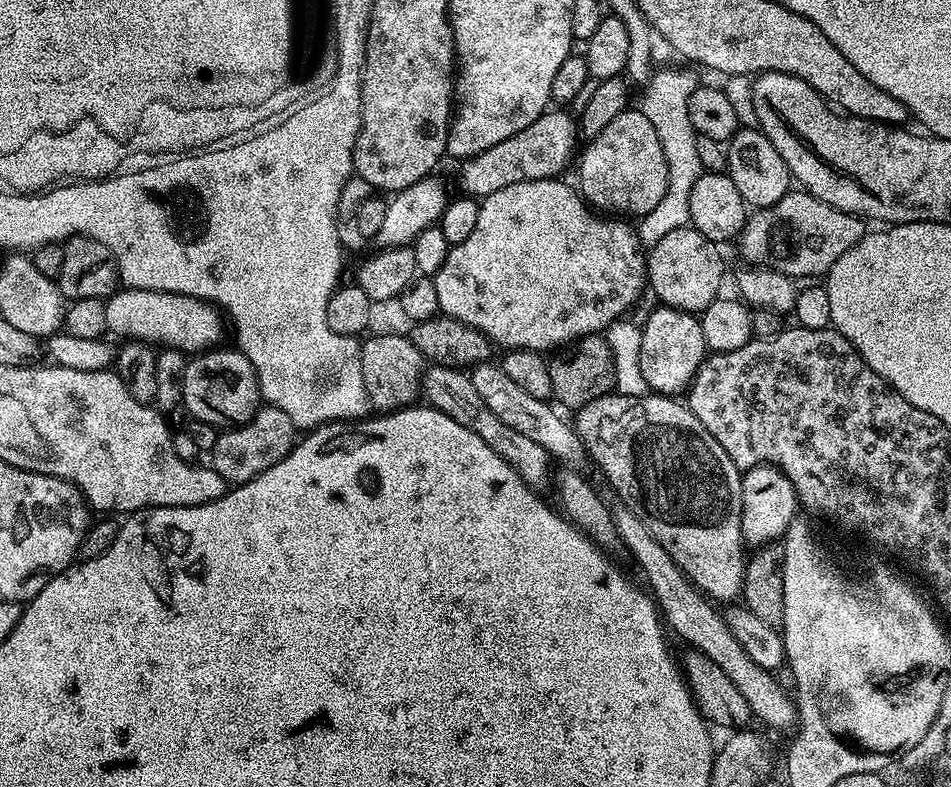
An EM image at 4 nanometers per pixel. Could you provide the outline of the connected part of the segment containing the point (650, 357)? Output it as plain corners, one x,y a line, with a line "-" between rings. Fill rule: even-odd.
656,306
642,321
641,336
641,372
649,389
662,396
675,397
683,393
706,359
699,319
691,312

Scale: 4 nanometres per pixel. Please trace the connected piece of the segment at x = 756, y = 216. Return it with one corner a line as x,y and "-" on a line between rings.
789,190
778,202
749,215
738,244
754,259
751,261
787,276
823,277
865,234
866,224
861,217
838,210
806,191

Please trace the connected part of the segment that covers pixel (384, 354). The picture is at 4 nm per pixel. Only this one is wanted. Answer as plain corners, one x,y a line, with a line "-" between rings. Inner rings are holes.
369,335
360,345
360,361
362,378
366,382
366,394
370,394
373,409
381,413
394,412
409,407
415,401
412,399
421,395
426,361
418,346
414,346
408,336

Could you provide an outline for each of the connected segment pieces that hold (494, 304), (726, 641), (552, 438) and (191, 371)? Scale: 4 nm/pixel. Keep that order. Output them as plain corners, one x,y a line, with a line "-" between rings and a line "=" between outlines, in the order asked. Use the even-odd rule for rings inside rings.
563,179
551,180
527,180
526,182
514,182
514,186
506,186
503,190
494,190
494,194
483,197
480,200
478,210
478,222
466,242
451,245
448,249
448,257
435,274
435,282
438,286
438,306
445,316
454,318
458,322
466,322
466,326
474,326
480,332
486,334
493,345
501,349
529,348
535,352
556,350
567,345
582,336
603,333
608,324
621,319
624,312
640,296
640,291
646,288
646,252
640,242
640,237
635,231
627,228
625,221
620,218
601,218
586,203
583,196
575,187
563,184
=
613,503
611,510
619,543
621,545
624,543
628,547
629,554
644,571
649,584
647,587
667,627
671,631
673,628
686,643
693,644
691,647
695,651
705,655
726,674
727,678
730,678
731,682
734,682
734,686
749,703
752,715
757,721
760,719
766,727
773,728
776,732
788,732
791,728
793,731
798,724
797,701
795,699
792,701
788,697
787,690
775,680
776,676
771,671
758,666
754,659
746,654
742,643
738,642
731,632
729,621
716,613
717,605
709,600
680,569
678,562
674,562
672,555
666,550
666,546
662,546
662,542
658,542
658,538
650,534
648,524
642,522
642,518
638,518
638,514
634,514
634,510
630,510
625,504
=
487,362
475,365
469,373
474,390
478,390
478,398
482,398
482,402
486,402
486,406
490,406
490,410
494,410
494,414
498,414
498,418
502,422
506,422
506,426
518,430
518,434
538,442
538,446
542,446
542,450
548,452
549,457
555,461
561,462
563,465
576,466
579,465
581,458
584,458
585,446
575,427
559,416
551,407
549,401
542,398
534,398
527,390
522,390
518,385
507,376
497,363
=
238,350
232,352
201,351
187,361
180,395
188,416
217,426
245,424
261,407
260,383
250,362

